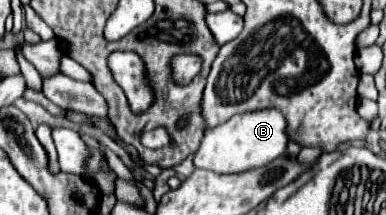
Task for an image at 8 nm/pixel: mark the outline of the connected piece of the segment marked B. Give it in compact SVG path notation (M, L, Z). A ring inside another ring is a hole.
M278 109L240 113L228 119L226 123L204 133L200 149L196 151L194 157L194 165L216 173L240 173L268 165L286 151L286 145L288 145L286 119Z

